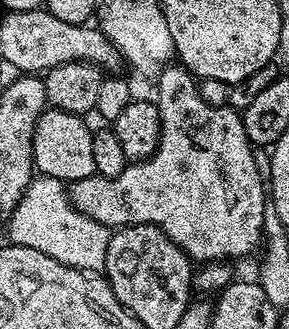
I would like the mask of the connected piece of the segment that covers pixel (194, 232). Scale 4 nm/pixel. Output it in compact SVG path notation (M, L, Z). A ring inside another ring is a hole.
M182 65L163 68L157 80L159 99L157 106L163 119L163 132L155 154L140 163L128 163L125 173L118 177L101 177L94 174L73 181L67 187L71 204L85 217L118 229L138 223L159 227L196 264L236 261L242 255L251 255L260 250L263 242L265 209L269 195L265 190L265 175L255 160L256 148L245 137L243 116L235 107L210 103L199 92L200 84L194 75Z

